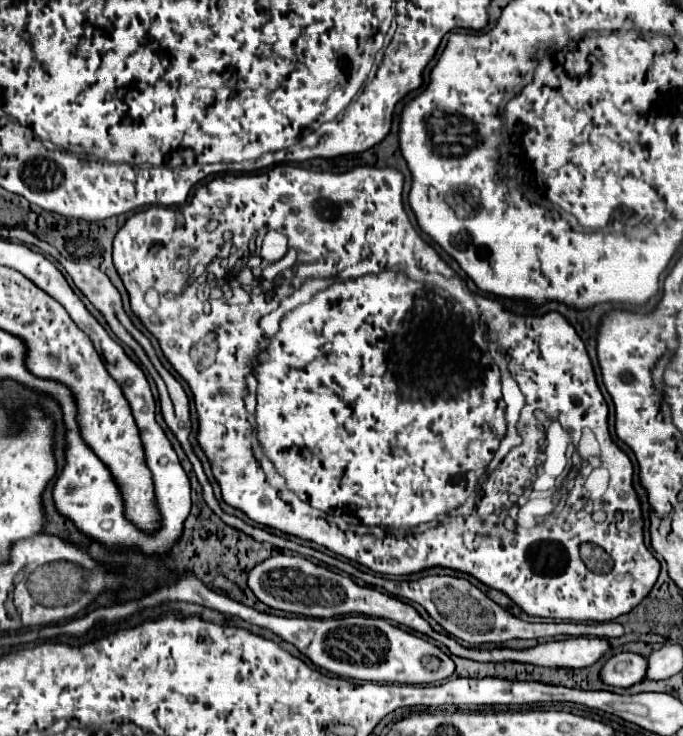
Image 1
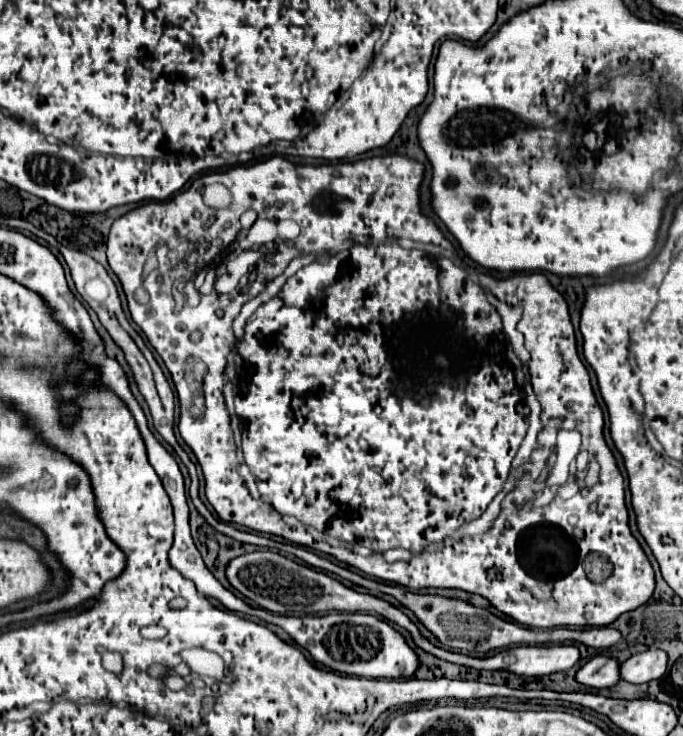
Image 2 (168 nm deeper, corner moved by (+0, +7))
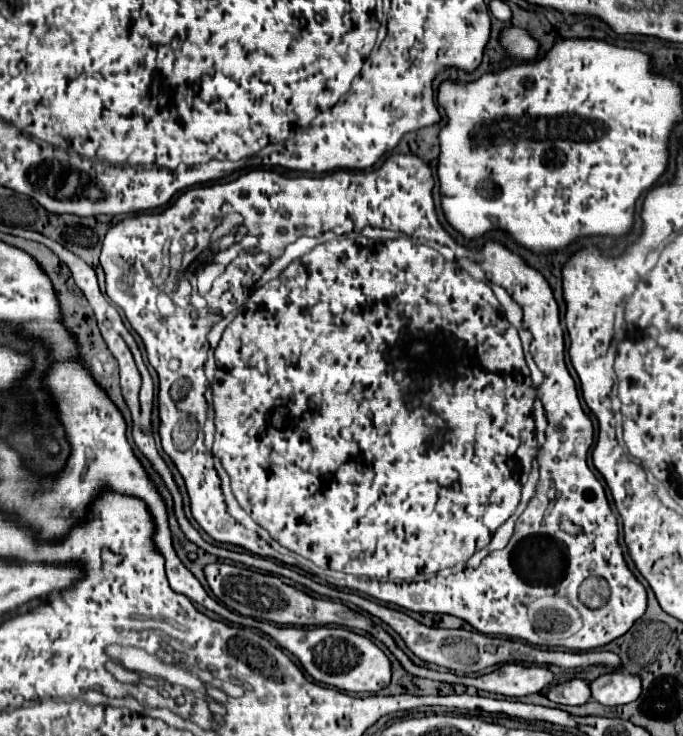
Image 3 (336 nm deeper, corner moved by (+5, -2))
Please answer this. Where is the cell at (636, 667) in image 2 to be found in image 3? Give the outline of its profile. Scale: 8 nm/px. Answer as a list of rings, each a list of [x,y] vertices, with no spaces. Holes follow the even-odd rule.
[[[606,673],[590,681],[592,699],[606,707],[628,705],[642,693],[640,679],[630,673]]]

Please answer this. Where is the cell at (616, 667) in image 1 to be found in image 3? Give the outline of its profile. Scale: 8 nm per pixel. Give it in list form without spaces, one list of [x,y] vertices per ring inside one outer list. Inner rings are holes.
[[[572,679],[550,687],[546,697],[558,705],[584,705],[590,701],[590,687],[582,679]]]

